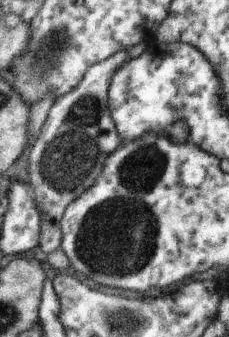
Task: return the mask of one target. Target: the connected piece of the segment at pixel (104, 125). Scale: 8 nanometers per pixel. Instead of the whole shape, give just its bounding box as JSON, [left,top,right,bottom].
[27,50,128,254]

